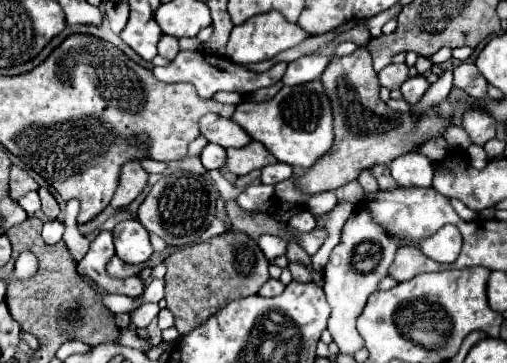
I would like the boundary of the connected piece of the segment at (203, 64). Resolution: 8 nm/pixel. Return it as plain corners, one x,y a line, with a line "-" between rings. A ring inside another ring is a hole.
181,51
171,61
171,65
153,67
153,75
163,83
191,83
203,99
211,99
213,93
217,93
217,91
235,91
235,93
245,95
245,93
253,93
261,87
269,87
283,77
285,67
287,67
287,63
277,63
265,73
253,73
253,71
247,71
245,67
241,67
225,57
215,57
207,51

